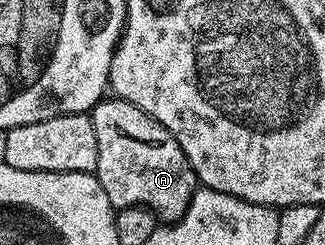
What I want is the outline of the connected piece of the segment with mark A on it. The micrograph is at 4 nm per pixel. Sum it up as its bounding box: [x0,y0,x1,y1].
[89,100,197,223]

